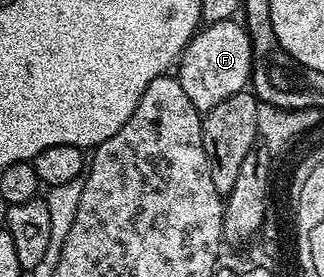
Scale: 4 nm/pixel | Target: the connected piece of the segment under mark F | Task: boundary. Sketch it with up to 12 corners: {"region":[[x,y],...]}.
{"region":[[238,19],[200,27],[177,61],[207,113],[248,87],[253,49]]}

